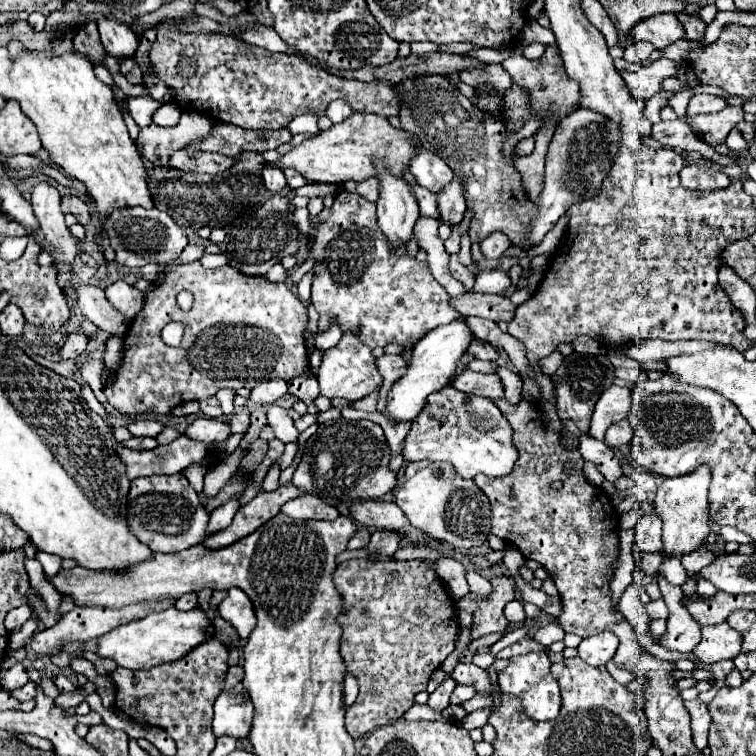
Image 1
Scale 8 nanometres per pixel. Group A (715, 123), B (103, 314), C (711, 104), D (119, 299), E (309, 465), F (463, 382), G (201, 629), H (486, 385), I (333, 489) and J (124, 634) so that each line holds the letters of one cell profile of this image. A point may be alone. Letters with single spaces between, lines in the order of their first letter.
A
B
C
D
E I
F H
G J

